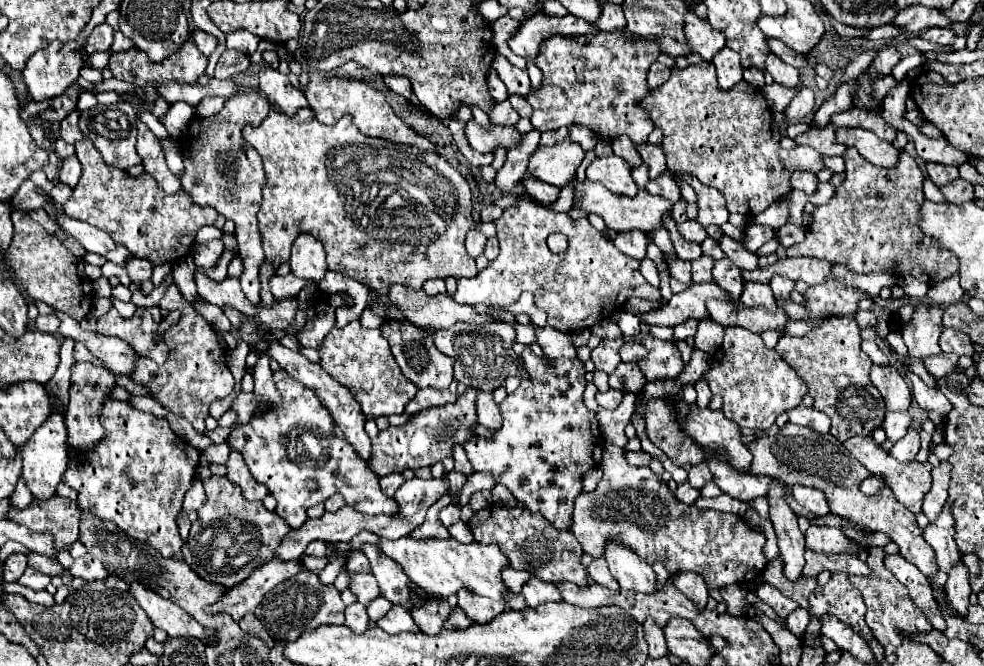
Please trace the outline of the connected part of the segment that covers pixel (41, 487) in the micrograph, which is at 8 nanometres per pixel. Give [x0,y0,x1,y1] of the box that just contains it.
[22,411,68,499]

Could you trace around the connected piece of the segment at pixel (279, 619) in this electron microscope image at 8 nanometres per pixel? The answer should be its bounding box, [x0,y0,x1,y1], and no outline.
[256,571,346,641]

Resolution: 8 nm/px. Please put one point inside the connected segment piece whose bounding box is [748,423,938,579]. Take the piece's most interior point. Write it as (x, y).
(795, 455)

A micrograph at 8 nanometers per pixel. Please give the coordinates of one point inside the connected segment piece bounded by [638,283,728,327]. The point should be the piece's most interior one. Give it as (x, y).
(691, 303)

